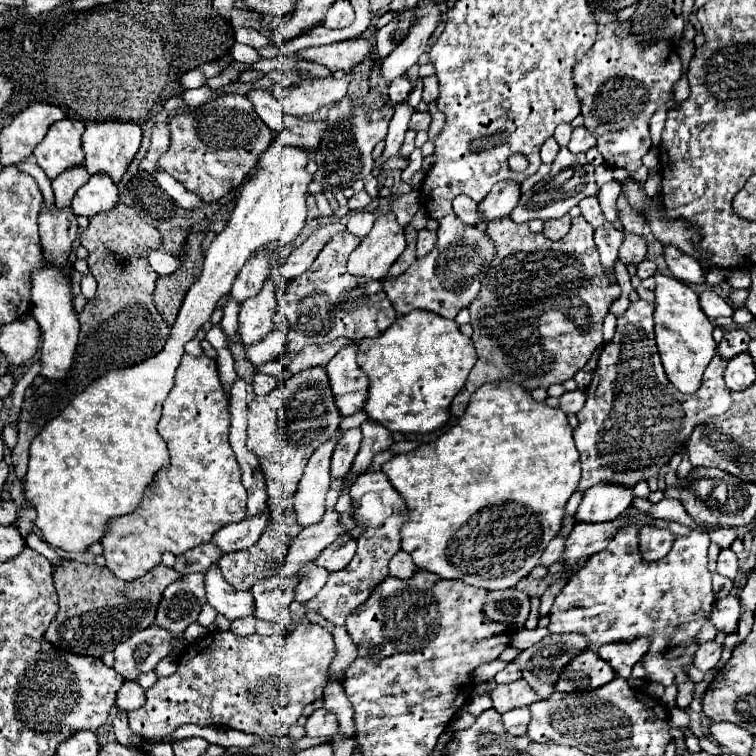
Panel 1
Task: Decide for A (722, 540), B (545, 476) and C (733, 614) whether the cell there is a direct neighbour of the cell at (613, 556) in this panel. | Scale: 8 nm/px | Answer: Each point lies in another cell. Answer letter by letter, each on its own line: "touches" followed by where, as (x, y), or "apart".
A: touches (707, 534)
B: apart
C: touches (712, 609)

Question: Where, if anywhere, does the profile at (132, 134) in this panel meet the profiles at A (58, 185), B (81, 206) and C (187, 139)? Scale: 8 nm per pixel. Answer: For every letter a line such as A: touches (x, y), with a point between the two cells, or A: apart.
A: touches (86, 169)
B: touches (104, 173)
C: apart

